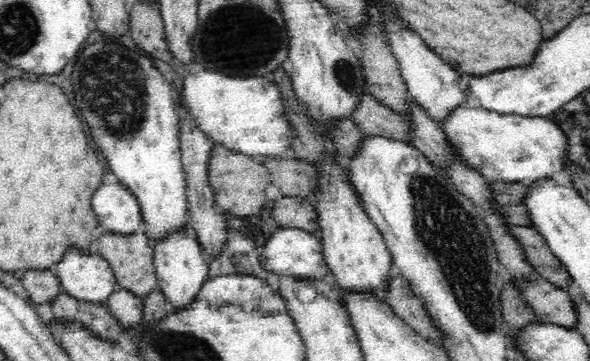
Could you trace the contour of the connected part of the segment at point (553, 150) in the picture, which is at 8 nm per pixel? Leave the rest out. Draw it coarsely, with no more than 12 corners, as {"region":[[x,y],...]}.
{"region":[[461,107],[440,124],[493,180],[500,212],[533,224],[529,184],[566,168],[569,137],[547,117]]}

